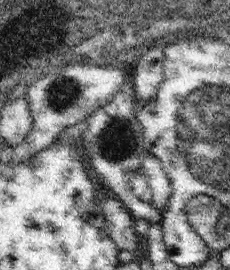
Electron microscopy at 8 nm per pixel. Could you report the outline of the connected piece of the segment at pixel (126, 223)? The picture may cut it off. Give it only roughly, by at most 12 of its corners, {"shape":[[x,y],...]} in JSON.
{"shape":[[102,197],[106,227],[118,249],[134,253],[134,218],[119,200]]}

